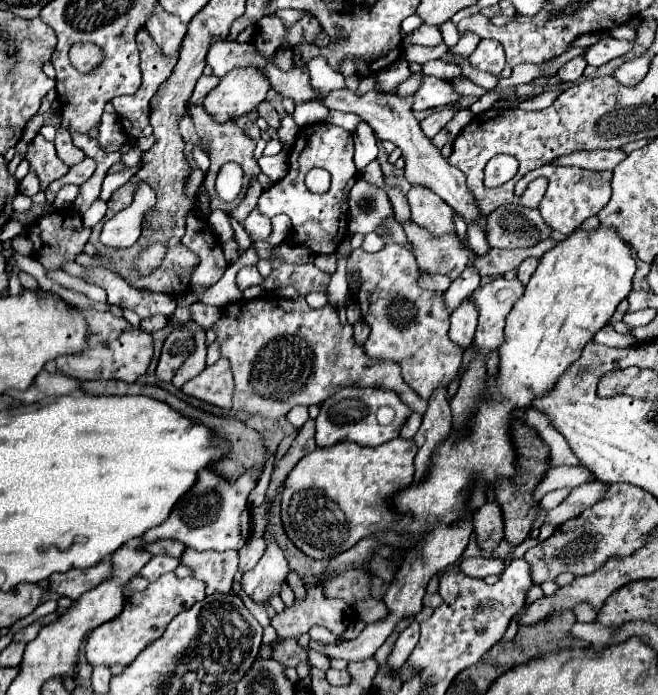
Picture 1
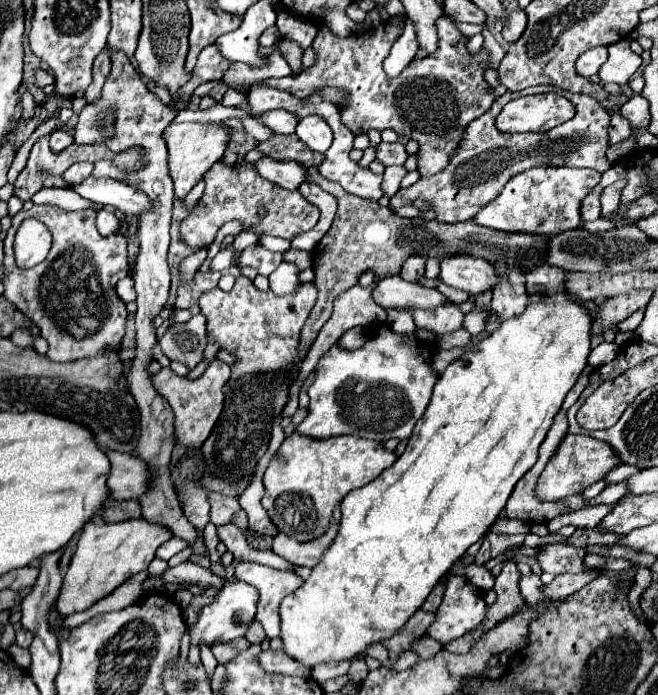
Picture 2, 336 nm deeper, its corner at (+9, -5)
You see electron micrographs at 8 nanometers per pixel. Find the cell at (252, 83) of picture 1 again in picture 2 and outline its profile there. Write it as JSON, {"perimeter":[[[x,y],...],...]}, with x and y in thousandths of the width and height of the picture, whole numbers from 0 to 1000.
{"perimeter":[[[260,177],[251,183],[248,200],[257,220],[257,252],[269,283],[278,286],[312,252],[312,246],[339,226],[348,206],[348,191],[351,188],[345,183],[333,183],[327,177]]]}

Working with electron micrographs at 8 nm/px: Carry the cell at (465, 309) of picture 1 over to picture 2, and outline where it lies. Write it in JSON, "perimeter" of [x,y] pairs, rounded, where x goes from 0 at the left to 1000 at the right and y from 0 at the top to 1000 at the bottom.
{"perimeter":[[[859,422],[859,424],[834,424],[825,430],[825,436],[810,436],[804,439],[804,447],[798,447],[795,453],[789,453],[786,459],[771,459],[755,476],[752,482],[746,479],[740,488],[734,488],[728,496],[716,499],[713,505],[707,505],[707,511],[701,517],[695,517],[691,522],[685,522],[667,542],[667,548],[658,557],[658,568],[655,568],[655,580],[649,586],[649,591],[643,594],[643,600],[634,606],[631,620],[619,637],[616,652],[591,672],[585,675],[570,692],[564,692],[561,698],[549,701],[549,704],[536,704],[524,712],[524,718],[518,721],[518,753],[515,753],[515,764],[512,773],[503,778],[503,784],[497,787],[497,793],[488,801],[488,810],[482,810],[473,819],[470,833],[464,833],[464,839],[439,853],[424,873],[424,888],[427,888],[427,922],[430,922],[430,940],[439,942],[442,948],[454,951],[457,957],[476,963],[485,954],[500,954],[500,951],[521,951],[521,948],[536,948],[543,942],[552,942],[558,937],[561,928],[576,925],[591,919],[594,914],[600,914],[616,896],[619,891],[643,871],[643,865],[649,862],[649,856],[655,853],[655,847],[667,839],[667,833],[688,816],[688,810],[719,784],[725,781],[731,773],[737,773],[743,755],[758,744],[761,732],[767,729],[783,695],[813,669],[816,663],[816,649],[819,640],[825,637],[834,614],[840,612],[840,603],[847,597],[847,591],[853,588],[853,580],[859,574],[859,568],[865,565],[865,560],[877,551],[883,534],[892,528],[892,514],[898,508],[898,453],[892,450],[892,445],[880,436],[865,433],[871,424]]]}

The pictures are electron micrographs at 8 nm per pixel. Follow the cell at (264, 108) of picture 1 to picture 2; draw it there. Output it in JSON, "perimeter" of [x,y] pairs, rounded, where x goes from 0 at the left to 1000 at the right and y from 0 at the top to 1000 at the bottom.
{"perimeter":[[[415,194],[409,203],[397,206],[394,214],[418,232],[451,232],[467,240],[482,240],[494,229],[491,220],[470,217],[448,194]]]}

